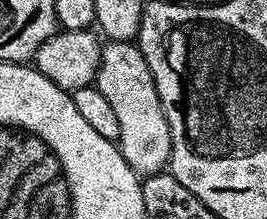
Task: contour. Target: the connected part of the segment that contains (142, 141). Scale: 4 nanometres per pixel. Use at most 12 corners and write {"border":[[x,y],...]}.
{"border":[[108,41],[94,88],[137,175],[171,162],[170,123],[139,44]]}

